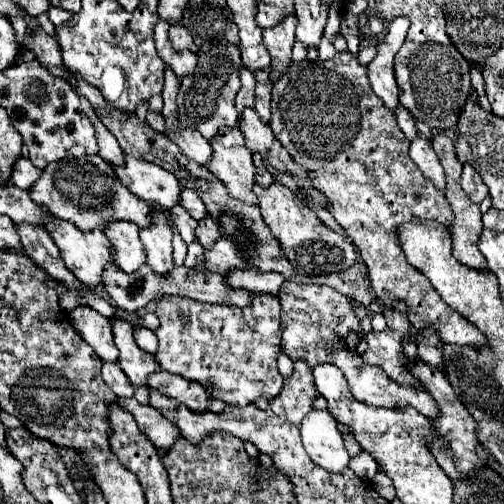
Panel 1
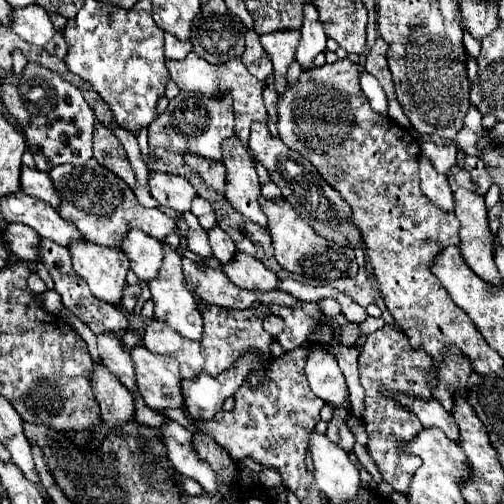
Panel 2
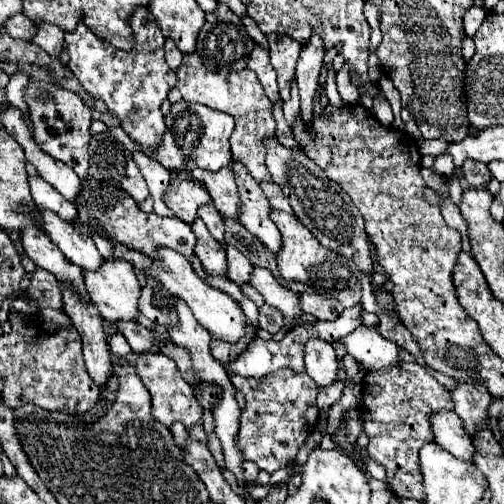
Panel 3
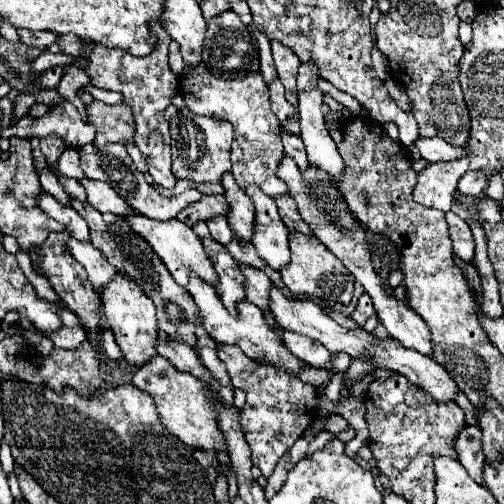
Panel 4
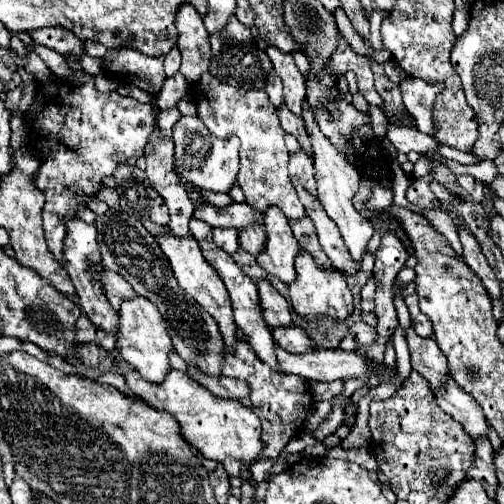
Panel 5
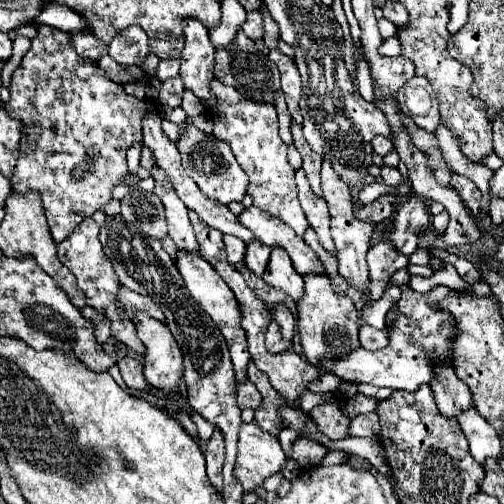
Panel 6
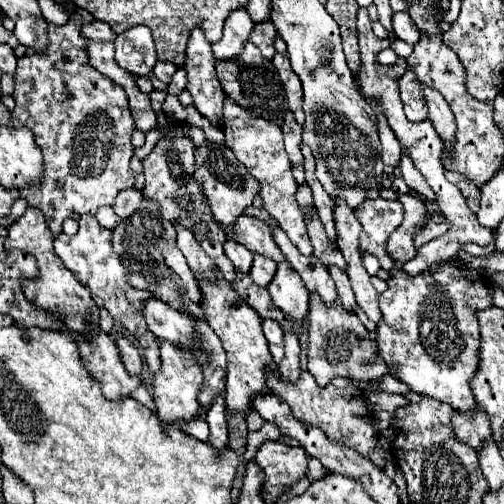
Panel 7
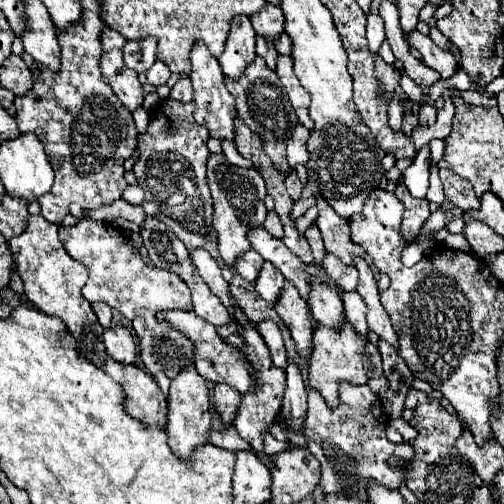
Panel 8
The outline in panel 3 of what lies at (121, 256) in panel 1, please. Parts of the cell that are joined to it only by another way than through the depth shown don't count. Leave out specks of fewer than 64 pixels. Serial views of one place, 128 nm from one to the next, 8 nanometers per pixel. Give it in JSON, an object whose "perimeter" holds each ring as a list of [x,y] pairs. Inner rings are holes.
{"perimeter":[[[160,248],[160,256],[154,260],[154,266],[150,268],[150,276],[154,276],[156,280],[160,280],[174,296],[182,298],[190,310],[194,312],[196,320],[218,340],[236,344],[244,338],[246,326],[248,326],[248,318],[244,316],[242,308],[236,304],[236,300],[228,294],[224,294],[218,288],[212,288],[210,284],[206,284],[192,268],[192,264],[180,256],[178,252],[172,252],[170,248]]]}

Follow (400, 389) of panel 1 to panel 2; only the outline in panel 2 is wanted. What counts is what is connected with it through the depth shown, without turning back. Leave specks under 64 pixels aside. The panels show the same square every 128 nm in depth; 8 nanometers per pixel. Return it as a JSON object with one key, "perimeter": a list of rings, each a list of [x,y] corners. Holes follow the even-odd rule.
{"perimeter":[[[302,302],[300,306],[294,308],[272,304],[270,308],[286,322],[284,332],[276,336],[276,340],[284,350],[294,350],[298,346],[304,346],[304,336],[308,336],[308,332],[312,332],[312,328],[316,328],[318,320],[322,318],[322,312],[318,310],[316,302]],[[396,394],[394,398],[398,402],[404,402],[406,408],[410,412],[414,412],[426,428],[440,428],[452,442],[460,442],[460,432],[458,432],[458,424],[454,420],[454,416],[448,414],[438,400],[434,400],[434,398],[418,400],[418,398],[404,396],[404,394]]]}

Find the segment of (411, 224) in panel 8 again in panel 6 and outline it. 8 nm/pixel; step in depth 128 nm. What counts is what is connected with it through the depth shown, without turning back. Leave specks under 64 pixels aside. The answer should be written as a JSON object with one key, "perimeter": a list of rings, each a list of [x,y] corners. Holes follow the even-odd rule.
{"perimeter":[[[380,240],[376,246],[368,250],[368,270],[370,270],[370,302],[378,300],[388,280],[398,268],[408,266],[408,256],[404,256],[390,240]]]}

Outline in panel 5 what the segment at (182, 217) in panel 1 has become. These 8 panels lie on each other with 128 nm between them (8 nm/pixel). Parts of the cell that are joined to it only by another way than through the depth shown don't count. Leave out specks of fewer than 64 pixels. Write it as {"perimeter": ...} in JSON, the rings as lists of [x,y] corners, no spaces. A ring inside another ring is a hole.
{"perimeter":[[[192,218],[192,224],[190,224],[190,232],[192,232],[192,236],[196,238],[196,242],[200,244],[200,248],[202,248],[202,256],[212,264],[212,268],[220,274],[220,278],[224,280],[224,284],[226,284],[226,288],[228,288],[228,292],[230,292],[230,300],[232,300],[232,308],[234,308],[234,320],[236,320],[236,326],[244,332],[244,336],[246,336],[246,340],[248,340],[248,344],[252,346],[252,350],[256,352],[256,356],[264,362],[264,364],[268,364],[274,372],[282,372],[280,370],[280,364],[278,364],[278,358],[276,358],[276,352],[274,352],[274,340],[272,340],[272,334],[270,334],[270,326],[266,324],[266,320],[264,320],[264,310],[262,310],[262,306],[260,306],[260,298],[258,298],[258,288],[256,288],[256,284],[240,270],[240,266],[232,260],[232,256],[228,256],[222,248],[218,248],[216,244],[214,244],[214,240],[212,240],[212,226],[208,226],[208,224],[204,224],[202,220],[198,220],[198,218]]]}

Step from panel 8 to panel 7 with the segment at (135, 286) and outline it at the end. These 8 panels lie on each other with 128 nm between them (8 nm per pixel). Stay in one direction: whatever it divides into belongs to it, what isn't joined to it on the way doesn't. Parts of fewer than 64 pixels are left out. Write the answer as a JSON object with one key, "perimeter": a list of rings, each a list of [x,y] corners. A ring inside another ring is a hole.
{"perimeter":[[[82,216],[78,224],[80,224],[78,234],[68,236],[62,232],[54,238],[54,252],[60,256],[60,260],[66,264],[66,268],[72,270],[74,274],[78,274],[78,280],[90,288],[92,300],[100,308],[106,308],[114,320],[122,322],[124,328],[136,336],[138,344],[142,348],[142,354],[146,358],[148,370],[152,374],[158,374],[160,366],[162,366],[160,364],[160,340],[150,332],[146,318],[142,314],[144,300],[156,298],[154,292],[138,290],[128,282],[130,270],[120,262],[120,256],[112,250],[112,230],[100,226],[94,216]]]}

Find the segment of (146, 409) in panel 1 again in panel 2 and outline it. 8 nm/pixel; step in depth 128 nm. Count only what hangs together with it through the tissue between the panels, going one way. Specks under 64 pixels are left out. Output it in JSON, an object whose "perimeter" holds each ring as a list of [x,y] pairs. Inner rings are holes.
{"perimeter":[[[168,422],[160,430],[164,436],[164,444],[168,444],[168,458],[172,460],[174,468],[182,476],[188,476],[200,482],[210,496],[216,496],[218,494],[216,472],[208,466],[206,460],[198,458],[198,452],[194,450],[194,444],[192,444],[194,434],[176,422]]]}

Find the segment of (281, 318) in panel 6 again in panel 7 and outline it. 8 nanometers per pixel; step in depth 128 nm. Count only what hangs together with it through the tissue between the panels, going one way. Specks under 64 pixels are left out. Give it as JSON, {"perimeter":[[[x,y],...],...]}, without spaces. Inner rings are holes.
{"perimeter":[[[284,332],[284,344],[286,344],[286,356],[278,366],[282,372],[282,380],[294,384],[300,378],[300,346],[296,334]]]}

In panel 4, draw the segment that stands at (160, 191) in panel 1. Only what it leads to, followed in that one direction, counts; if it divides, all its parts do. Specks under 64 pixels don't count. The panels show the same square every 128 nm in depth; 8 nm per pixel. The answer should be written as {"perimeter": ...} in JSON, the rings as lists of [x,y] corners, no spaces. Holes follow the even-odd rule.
{"perimeter":[[[212,194],[212,196],[204,196],[202,200],[190,204],[188,208],[184,208],[178,218],[188,224],[188,226],[194,226],[198,220],[204,220],[208,222],[210,218],[214,216],[226,216],[230,212],[230,204],[226,202],[224,196],[218,196],[218,194]]]}

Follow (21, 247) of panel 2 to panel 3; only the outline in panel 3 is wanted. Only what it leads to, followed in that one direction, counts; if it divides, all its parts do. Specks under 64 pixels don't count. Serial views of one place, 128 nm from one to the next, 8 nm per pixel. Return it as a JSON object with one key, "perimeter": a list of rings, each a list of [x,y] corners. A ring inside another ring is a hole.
{"perimeter":[[[29,226],[20,233],[20,241],[26,256],[40,268],[48,270],[50,274],[56,276],[60,292],[62,292],[62,304],[64,304],[64,312],[72,318],[74,328],[78,330],[78,334],[82,336],[82,344],[84,344],[84,362],[88,368],[88,374],[92,376],[92,380],[96,380],[100,386],[106,384],[108,376],[110,376],[110,350],[108,350],[108,340],[106,340],[106,332],[104,332],[104,320],[100,320],[100,312],[96,312],[96,306],[92,304],[88,290],[86,290],[86,282],[84,282],[84,272],[80,266],[72,264],[62,252],[60,248],[56,248],[56,244],[48,238],[48,236],[36,226]]]}

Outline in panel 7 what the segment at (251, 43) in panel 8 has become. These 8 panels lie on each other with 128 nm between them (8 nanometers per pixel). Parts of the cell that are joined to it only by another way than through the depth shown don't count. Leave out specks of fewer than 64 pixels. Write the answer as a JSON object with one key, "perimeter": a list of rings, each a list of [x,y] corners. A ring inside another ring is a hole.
{"perimeter":[[[244,8],[230,12],[230,16],[226,18],[226,24],[224,24],[222,40],[212,44],[216,60],[228,62],[228,60],[240,56],[240,52],[244,50],[244,44],[250,38],[252,28],[254,28],[254,22],[250,20],[248,12],[244,12]]]}

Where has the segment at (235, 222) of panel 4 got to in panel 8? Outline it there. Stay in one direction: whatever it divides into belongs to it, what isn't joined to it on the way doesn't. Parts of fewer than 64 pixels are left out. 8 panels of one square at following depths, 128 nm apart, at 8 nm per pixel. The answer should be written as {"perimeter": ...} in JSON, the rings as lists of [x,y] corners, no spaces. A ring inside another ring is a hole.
{"perimeter":[[[264,262],[264,268],[256,280],[256,292],[270,304],[274,306],[284,290],[284,276],[280,276],[280,272],[276,272],[276,268],[272,268],[272,264]]]}

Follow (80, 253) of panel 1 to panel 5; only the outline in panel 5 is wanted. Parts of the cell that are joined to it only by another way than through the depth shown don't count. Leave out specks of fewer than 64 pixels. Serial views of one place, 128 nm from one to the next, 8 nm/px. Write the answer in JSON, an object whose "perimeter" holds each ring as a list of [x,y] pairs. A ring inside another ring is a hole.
{"perimeter":[[[136,296],[132,300],[126,300],[120,308],[120,330],[118,330],[118,350],[126,362],[130,362],[144,380],[162,384],[166,374],[170,372],[170,354],[174,352],[168,328],[156,310],[156,306],[144,298]]]}

